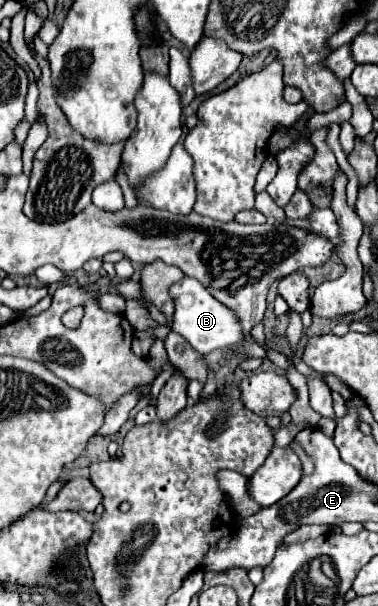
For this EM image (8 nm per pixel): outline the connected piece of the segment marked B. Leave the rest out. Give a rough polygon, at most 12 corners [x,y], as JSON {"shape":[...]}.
{"shape":[[192,277],[170,285],[172,331],[196,353],[242,339],[236,315]]}

